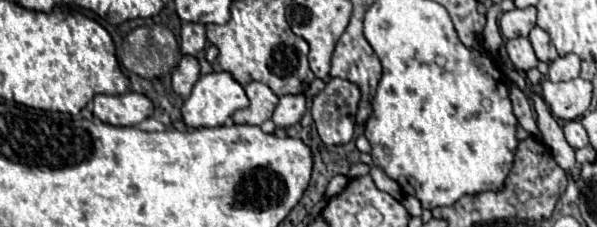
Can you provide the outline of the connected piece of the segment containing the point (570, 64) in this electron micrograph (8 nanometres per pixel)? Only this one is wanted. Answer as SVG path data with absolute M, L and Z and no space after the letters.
M566 54L562 58L556 58L550 62L550 72L548 78L552 82L562 82L562 80L572 80L580 74L580 58L576 54Z

